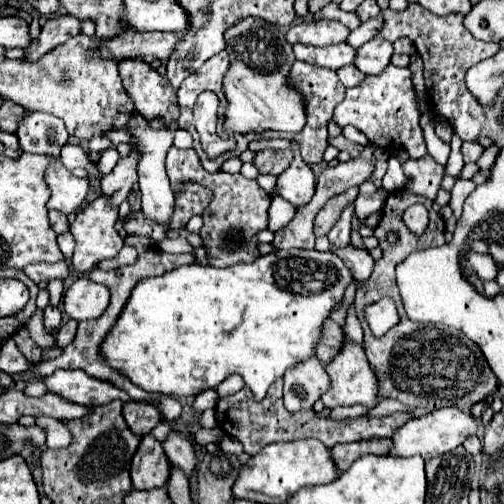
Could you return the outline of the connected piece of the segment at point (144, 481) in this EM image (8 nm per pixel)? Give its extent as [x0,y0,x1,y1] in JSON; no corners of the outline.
[130,434,170,490]

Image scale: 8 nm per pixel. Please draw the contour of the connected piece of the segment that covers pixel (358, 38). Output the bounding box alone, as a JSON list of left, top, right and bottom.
[348,14,384,48]

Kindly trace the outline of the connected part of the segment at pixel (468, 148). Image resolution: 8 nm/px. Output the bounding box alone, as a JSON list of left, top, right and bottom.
[462,142,484,162]

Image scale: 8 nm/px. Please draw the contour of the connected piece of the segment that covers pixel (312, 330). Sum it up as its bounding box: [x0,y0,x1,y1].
[100,250,352,400]

